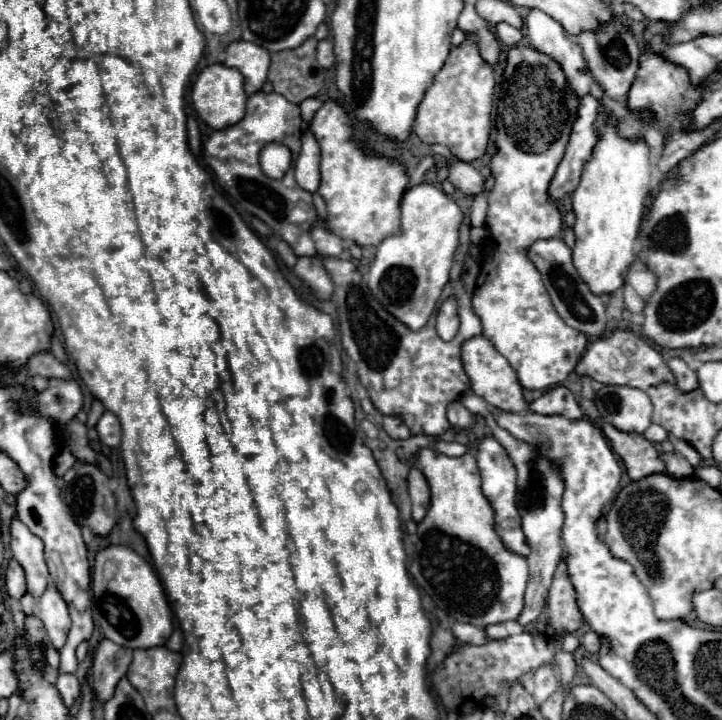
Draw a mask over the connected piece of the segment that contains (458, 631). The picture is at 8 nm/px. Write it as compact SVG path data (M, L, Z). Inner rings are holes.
M453 623L453 633L459 641L471 643L471 645L483 645L483 643L489 641L483 627L475 627L475 625L469 625L469 623Z

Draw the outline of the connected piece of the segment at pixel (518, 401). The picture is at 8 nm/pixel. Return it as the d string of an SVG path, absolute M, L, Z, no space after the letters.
M473 337L469 341L463 343L463 367L471 379L473 385L473 393L483 397L489 405L507 411L507 413L521 413L521 411L529 411L531 405L525 403L523 399L523 387L519 385L515 371L511 369L511 365L507 365L507 359L491 345L491 341L487 341L487 337Z

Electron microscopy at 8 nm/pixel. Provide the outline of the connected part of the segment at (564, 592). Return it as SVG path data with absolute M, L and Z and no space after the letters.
M563 561L559 563L559 567L555 571L555 579L549 589L547 611L549 611L551 623L557 629L557 633L577 631L583 625L583 617L581 617L577 603L575 603L575 591L569 583L567 567Z

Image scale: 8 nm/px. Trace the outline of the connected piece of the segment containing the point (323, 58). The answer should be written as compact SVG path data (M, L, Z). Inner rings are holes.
M331 39L319 41L319 45L317 45L317 61L325 69L329 69L333 65L335 55L333 55L333 43L331 43Z

